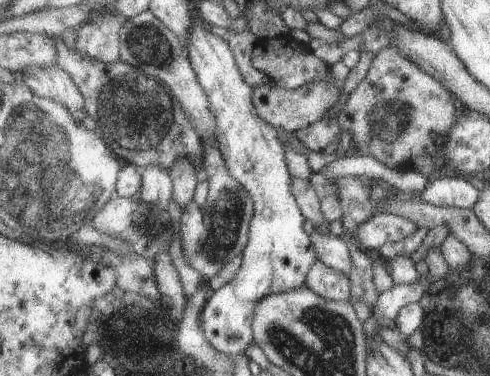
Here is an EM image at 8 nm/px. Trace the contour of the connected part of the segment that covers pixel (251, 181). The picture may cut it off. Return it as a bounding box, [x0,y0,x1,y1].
[190,26,320,356]

